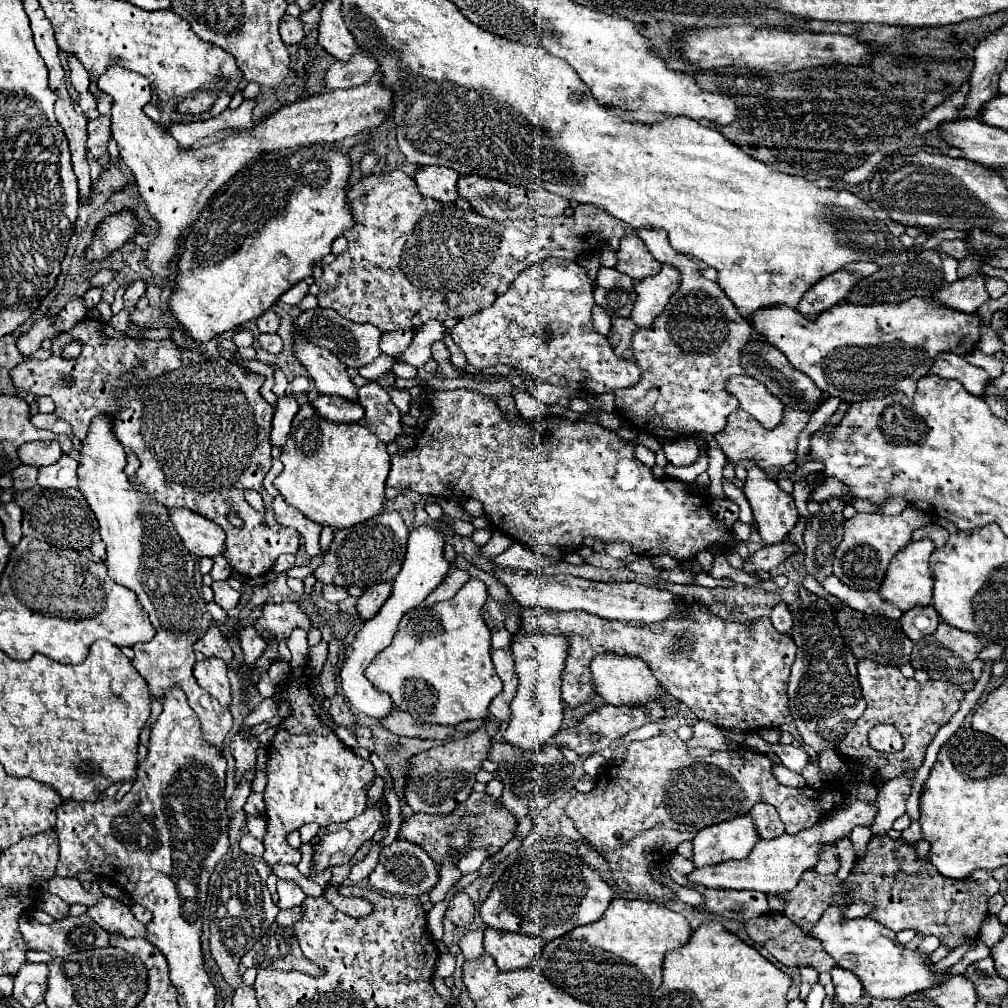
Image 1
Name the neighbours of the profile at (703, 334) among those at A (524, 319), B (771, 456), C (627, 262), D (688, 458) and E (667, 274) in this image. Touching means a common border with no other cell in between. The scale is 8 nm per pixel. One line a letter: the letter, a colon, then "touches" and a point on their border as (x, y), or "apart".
A: touches (639, 377)
B: touches (726, 422)
C: touches (648, 249)
D: touches (677, 437)
E: touches (671, 295)

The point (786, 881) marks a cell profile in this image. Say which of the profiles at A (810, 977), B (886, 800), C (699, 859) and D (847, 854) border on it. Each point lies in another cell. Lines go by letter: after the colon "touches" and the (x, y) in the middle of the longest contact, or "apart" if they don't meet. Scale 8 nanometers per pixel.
A: apart
B: touches (875, 815)
C: touches (729, 859)
D: touches (841, 839)

